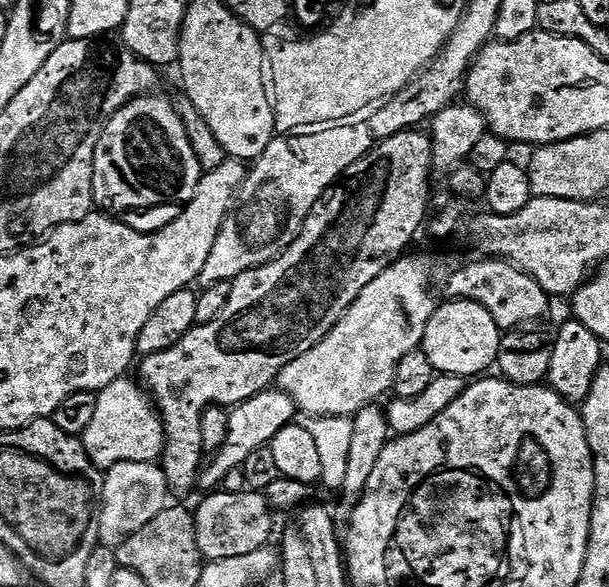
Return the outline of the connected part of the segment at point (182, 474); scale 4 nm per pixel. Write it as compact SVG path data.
M407 130L395 136L389 136L386 140L379 140L368 155L357 160L352 166L348 166L348 170L344 173L341 180L330 189L327 195L319 198L316 206L308 214L300 234L294 239L292 246L288 246L288 250L284 250L272 262L268 262L259 268L248 270L236 277L230 286L228 306L224 306L224 310L212 322L195 324L192 331L184 334L184 338L180 338L180 342L176 342L176 346L172 346L172 350L160 350L160 354L141 357L140 363L137 365L137 368L139 368L136 376L143 389L152 397L153 403L158 409L158 414L162 417L162 425L166 431L166 445L162 448L160 467L162 473L166 475L166 485L170 487L171 493L175 497L186 496L190 491L195 491L198 483L198 474L204 467L200 424L206 409L221 406L230 410L237 405L243 404L248 398L266 391L277 381L279 374L284 370L284 366L288 366L288 362L296 362L296 358L300 358L300 354L308 354L308 350L312 350L312 346L316 346L332 331L336 326L336 322L340 322L342 315L352 306L352 302L356 302L360 290L364 290L364 286L368 286L368 282L375 280L389 264L394 263L409 249L406 247L413 242L414 235L421 230L422 223L426 220L426 207L430 204L430 176L432 177L433 166L432 142L425 131Z

